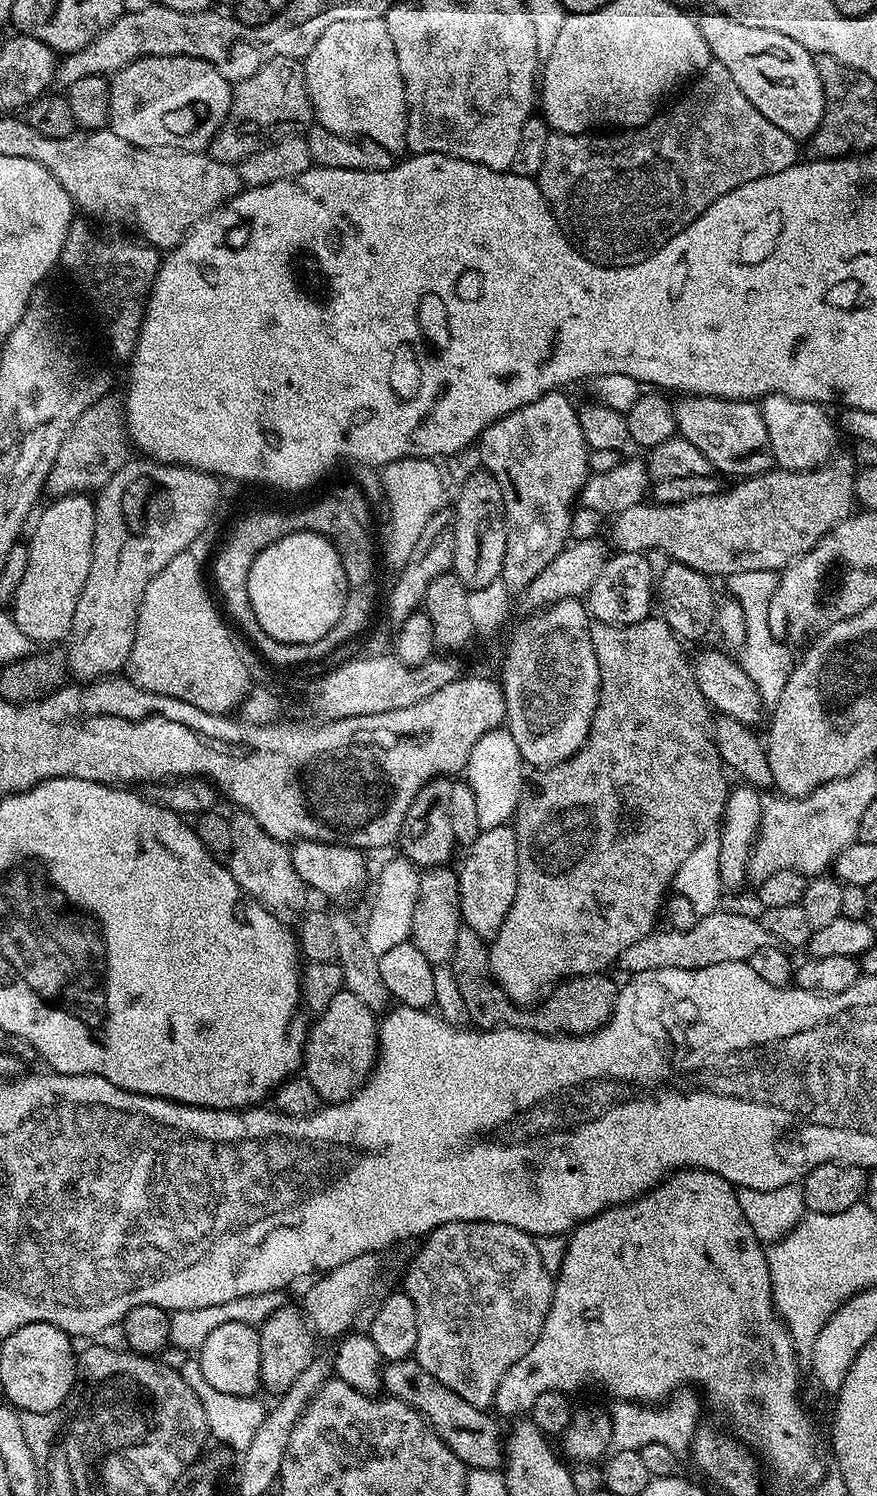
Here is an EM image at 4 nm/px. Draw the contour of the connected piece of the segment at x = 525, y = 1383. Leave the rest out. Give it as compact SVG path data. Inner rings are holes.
M681 1168L671 1176L660 1181L647 1194L607 1208L585 1224L577 1224L567 1237L565 1258L559 1273L554 1276L552 1285L552 1305L546 1314L546 1322L542 1326L542 1334L538 1334L538 1342L530 1346L530 1350L506 1374L502 1374L500 1385L496 1387L494 1400L495 1411L501 1417L516 1416L519 1412L527 1413L534 1406L534 1398L544 1394L546 1390L573 1394L587 1384L597 1384L605 1388L616 1400L634 1400L637 1402L660 1402L671 1397L681 1386L704 1384L703 1395L736 1427L735 1435L747 1444L753 1453L759 1456L765 1465L768 1464L780 1476L792 1480L800 1476L812 1464L816 1456L816 1424L810 1413L804 1409L800 1401L800 1364L796 1343L788 1333L788 1327L780 1319L776 1304L772 1300L772 1283L770 1282L770 1266L765 1245L750 1230L750 1222L746 1222L746 1214L742 1214L742 1206L738 1206L737 1189L726 1178L701 1168Z

